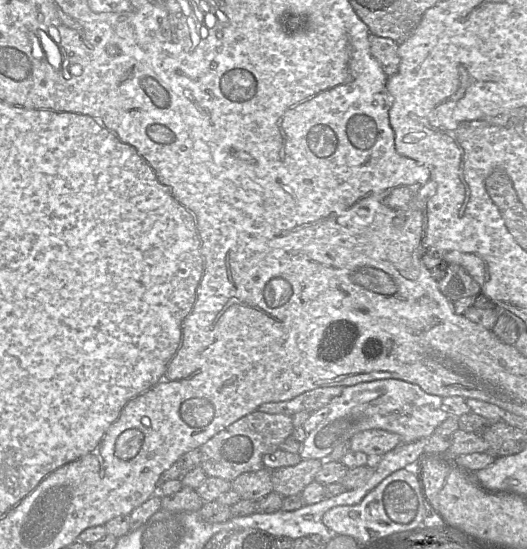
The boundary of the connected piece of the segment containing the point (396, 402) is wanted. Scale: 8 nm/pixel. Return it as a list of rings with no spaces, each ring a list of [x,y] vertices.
[[[380,379],[345,386],[342,393],[327,405],[329,414],[326,419],[307,434],[298,455],[302,460],[324,461],[338,445],[369,429],[396,433],[400,436],[401,443],[428,439],[448,417],[442,409],[442,398],[428,394],[418,385],[400,379]]]

